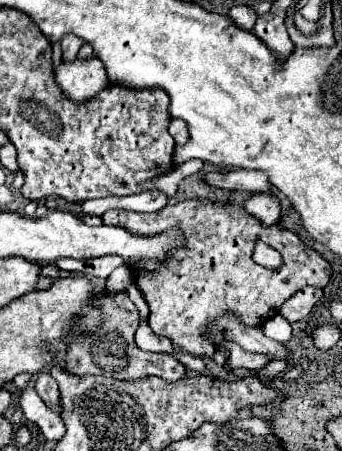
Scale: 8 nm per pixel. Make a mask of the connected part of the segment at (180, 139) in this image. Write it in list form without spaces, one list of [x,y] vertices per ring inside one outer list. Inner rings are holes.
[[[173,118],[173,120],[171,120],[169,132],[171,132],[171,136],[175,138],[175,144],[177,144],[177,146],[183,146],[183,144],[189,140],[187,124],[185,124],[183,120],[179,120],[179,118]]]

